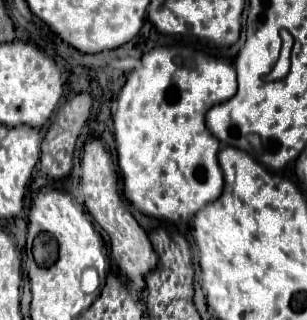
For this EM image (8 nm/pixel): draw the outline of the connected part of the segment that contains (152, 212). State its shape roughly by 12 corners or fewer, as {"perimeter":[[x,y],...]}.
{"perimeter":[[153,48],[113,116],[125,198],[189,222],[223,190],[205,112],[235,68]]}

